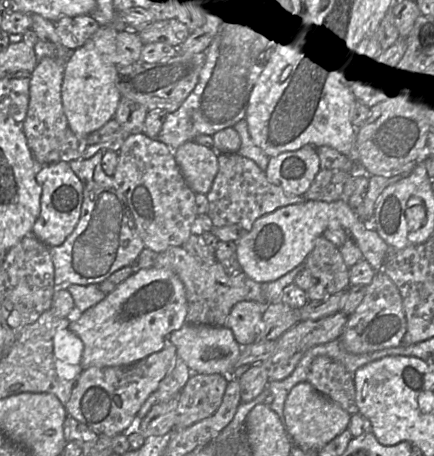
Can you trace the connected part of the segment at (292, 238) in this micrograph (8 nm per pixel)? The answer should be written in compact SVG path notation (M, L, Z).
M307 200L261 216L254 222L252 229L235 242L242 273L260 284L278 280L305 262L314 248L316 239L322 236L331 221L338 221L356 239L363 258L374 271L381 272L390 247L372 226L360 219L343 200L332 203Z

